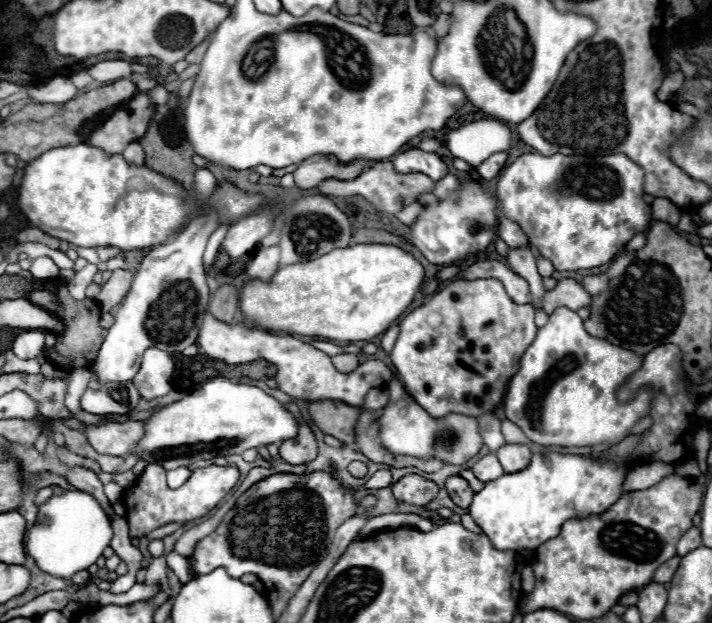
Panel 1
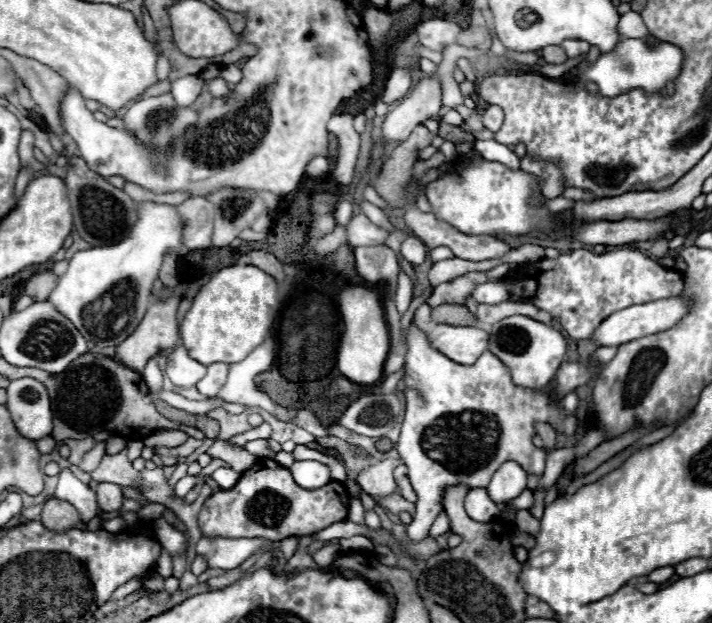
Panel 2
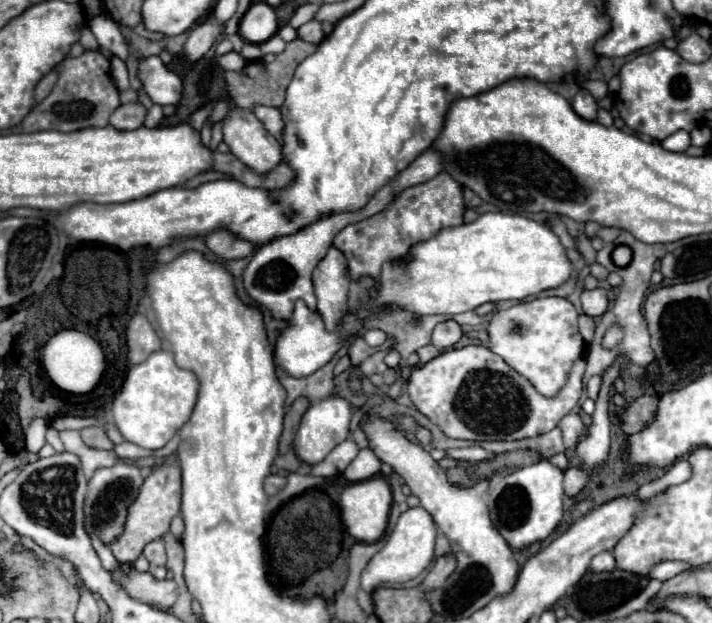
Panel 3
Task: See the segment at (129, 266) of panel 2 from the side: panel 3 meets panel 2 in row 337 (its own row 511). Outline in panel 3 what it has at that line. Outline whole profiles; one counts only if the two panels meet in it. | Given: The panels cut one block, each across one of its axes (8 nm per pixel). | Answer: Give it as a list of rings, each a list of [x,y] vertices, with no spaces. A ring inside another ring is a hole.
[[[122,462],[110,466],[110,468],[96,470],[94,476],[88,480],[88,494],[86,494],[86,502],[84,502],[86,532],[90,536],[96,536],[102,544],[112,544],[114,540],[118,540],[124,532],[128,506],[136,500],[142,482],[144,480],[142,480],[140,470],[136,466],[128,466]]]

